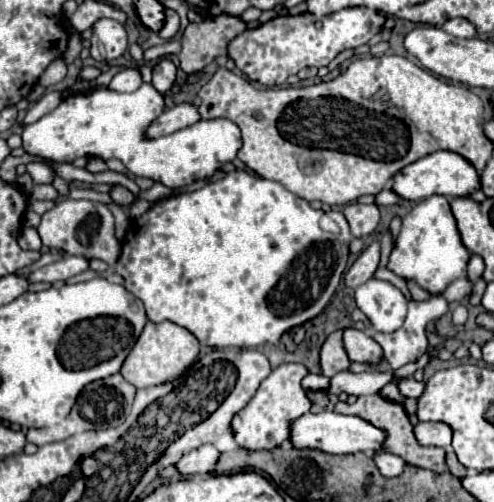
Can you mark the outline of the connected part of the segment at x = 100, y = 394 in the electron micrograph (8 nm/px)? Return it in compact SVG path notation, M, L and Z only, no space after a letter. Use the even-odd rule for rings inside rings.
M113 374L109 378L103 378L103 380L95 380L91 384L87 384L71 414L67 416L67 426L61 428L61 430L45 430L45 428L39 428L39 430L29 430L27 432L27 440L37 444L37 446L43 446L45 442L55 442L55 440L63 440L71 434L77 434L77 432L85 432L85 430L101 430L101 428L107 428L107 426L113 426L113 424L121 424L127 414L131 412L131 404L133 404L133 398L135 398L135 386L129 384L121 374ZM47 432L53 432L53 434L47 434Z

